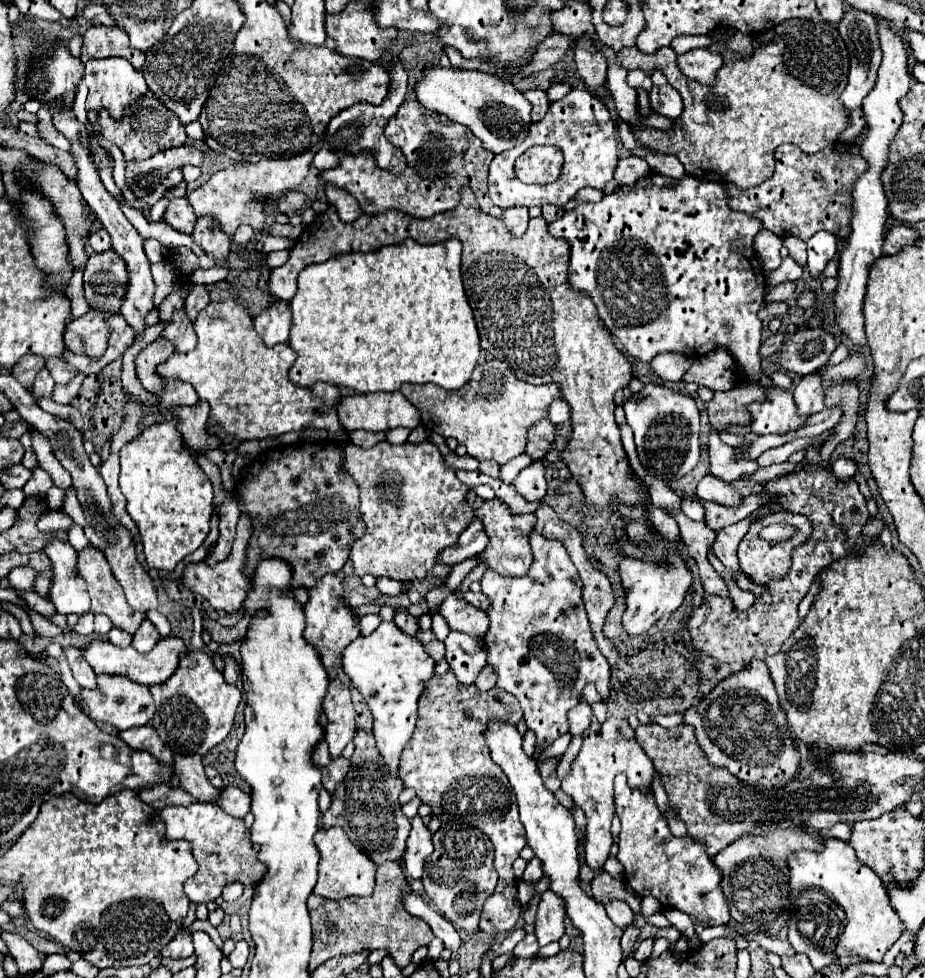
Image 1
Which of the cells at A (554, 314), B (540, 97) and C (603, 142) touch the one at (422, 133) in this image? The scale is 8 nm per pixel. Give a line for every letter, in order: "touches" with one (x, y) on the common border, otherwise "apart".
A: touches (454, 207)
B: apart
C: touches (489, 194)

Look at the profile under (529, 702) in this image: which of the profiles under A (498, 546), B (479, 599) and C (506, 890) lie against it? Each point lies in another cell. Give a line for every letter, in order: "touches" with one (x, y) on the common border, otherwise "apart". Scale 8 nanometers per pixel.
A: touches (529, 566)
B: touches (488, 598)
C: touches (514, 696)

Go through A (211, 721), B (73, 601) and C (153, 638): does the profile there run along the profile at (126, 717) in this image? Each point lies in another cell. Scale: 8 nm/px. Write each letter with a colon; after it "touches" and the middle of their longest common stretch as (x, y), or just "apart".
A: touches (154, 704)
B: apart
C: apart

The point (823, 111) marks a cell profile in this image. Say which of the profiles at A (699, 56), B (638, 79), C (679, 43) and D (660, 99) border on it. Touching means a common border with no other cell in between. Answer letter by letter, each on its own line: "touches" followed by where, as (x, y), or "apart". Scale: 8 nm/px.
A: touches (692, 79)
B: touches (640, 70)
C: touches (673, 50)
D: touches (673, 87)

